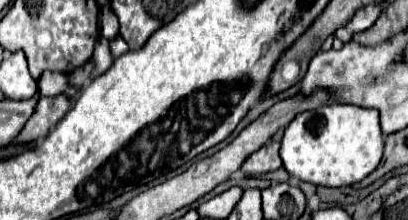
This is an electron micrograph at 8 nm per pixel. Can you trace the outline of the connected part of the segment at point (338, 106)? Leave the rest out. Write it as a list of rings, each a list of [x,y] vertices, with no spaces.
[[[331,103],[295,115],[281,139],[281,159],[291,177],[313,185],[341,187],[367,177],[379,165],[383,145],[385,137],[379,123],[379,111],[351,103]]]

